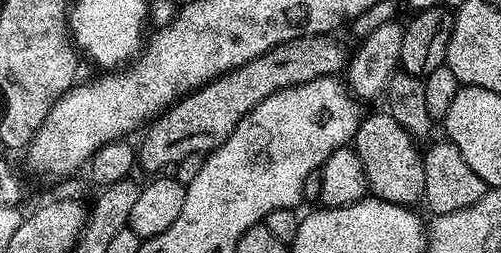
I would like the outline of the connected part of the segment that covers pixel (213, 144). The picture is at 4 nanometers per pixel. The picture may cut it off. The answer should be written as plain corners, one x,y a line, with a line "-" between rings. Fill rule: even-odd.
310,34
278,44
273,50
229,70
222,77
215,78
172,103
143,131
144,143
138,146
139,165
156,170
152,172
164,172
167,166
168,169
175,167
177,162
186,160
186,156
191,154
211,154
231,136
249,110
253,110
273,92
315,78
339,75
347,67
349,59
349,51
344,51
343,44
332,34

